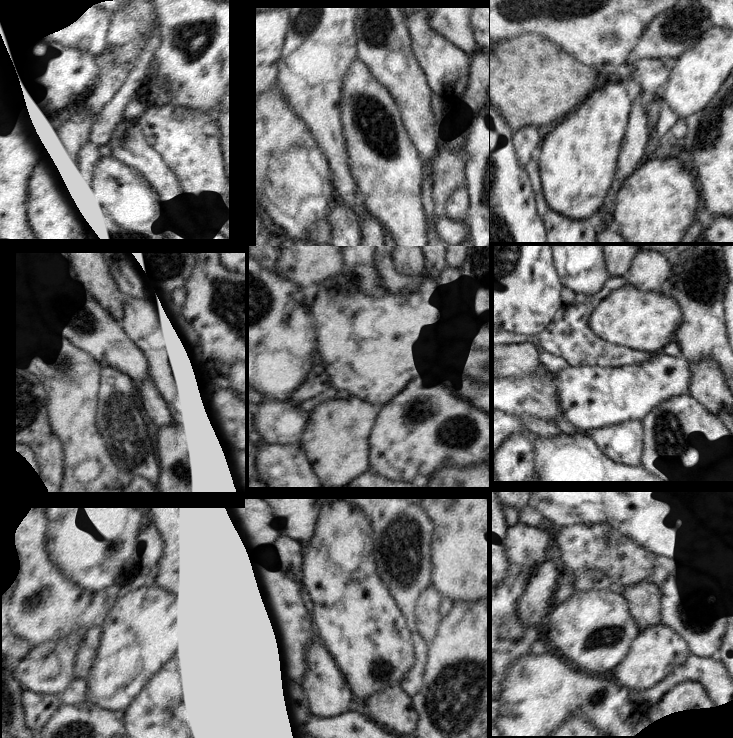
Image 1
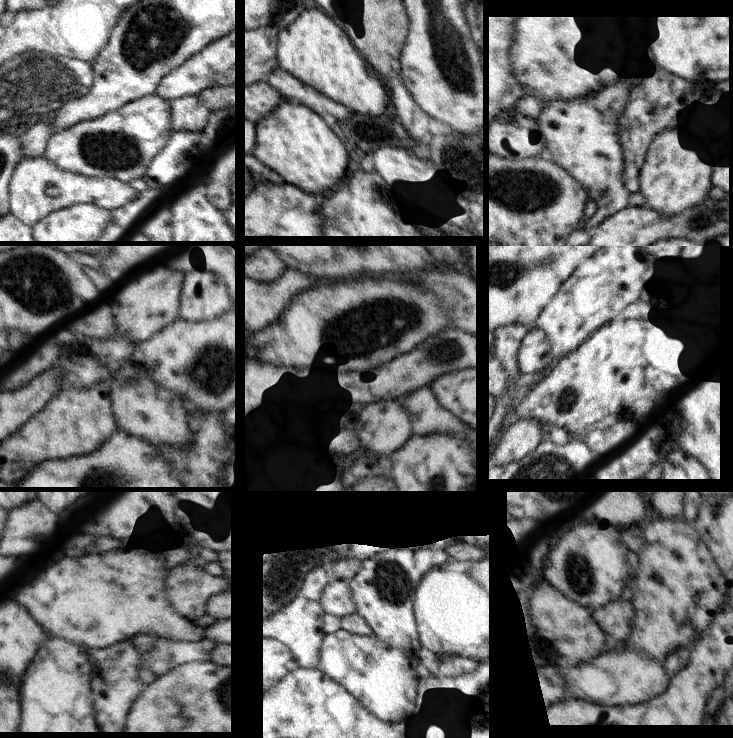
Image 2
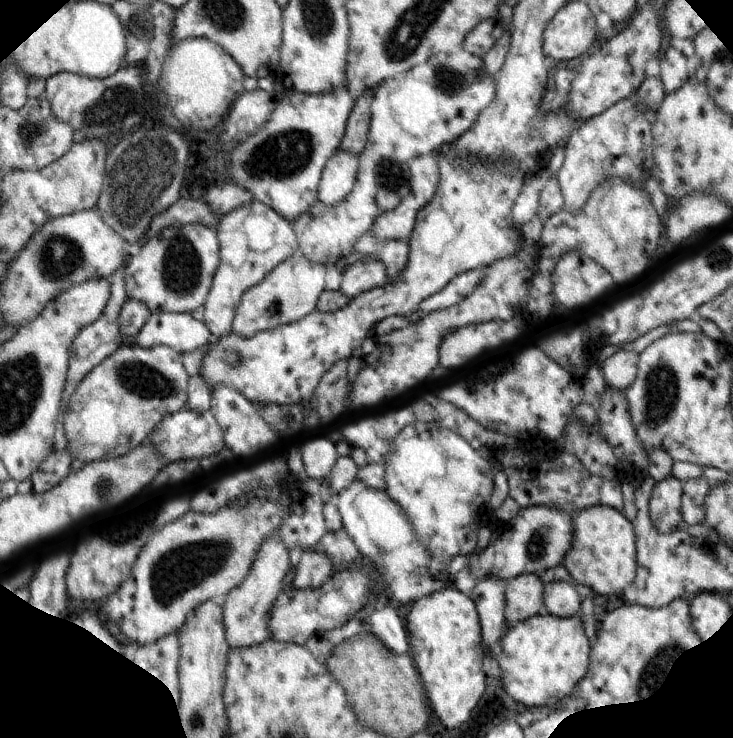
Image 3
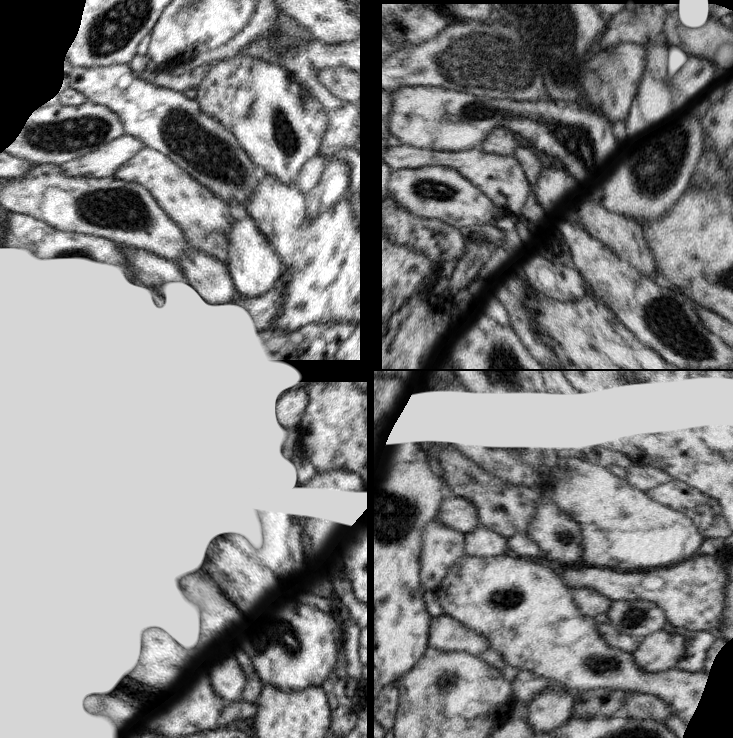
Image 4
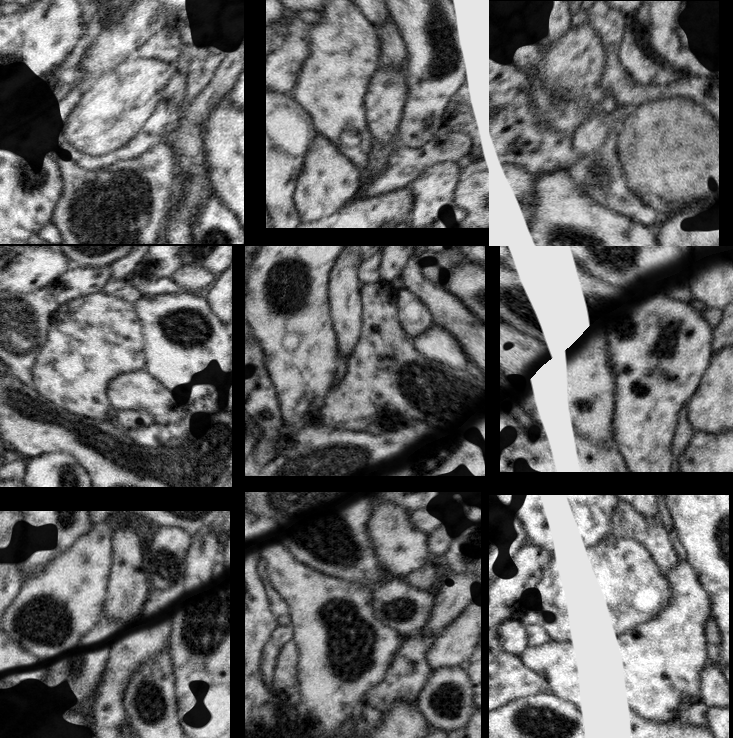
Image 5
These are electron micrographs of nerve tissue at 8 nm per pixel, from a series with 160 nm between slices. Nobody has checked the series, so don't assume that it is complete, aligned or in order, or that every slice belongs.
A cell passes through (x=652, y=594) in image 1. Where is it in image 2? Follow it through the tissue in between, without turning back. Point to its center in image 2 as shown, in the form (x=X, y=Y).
(x=613, y=621)

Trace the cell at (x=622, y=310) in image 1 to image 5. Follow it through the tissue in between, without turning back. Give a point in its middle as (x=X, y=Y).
(x=732, y=379)

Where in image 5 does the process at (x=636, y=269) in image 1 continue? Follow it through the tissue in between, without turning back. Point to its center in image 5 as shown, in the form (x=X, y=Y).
(x=715, y=282)

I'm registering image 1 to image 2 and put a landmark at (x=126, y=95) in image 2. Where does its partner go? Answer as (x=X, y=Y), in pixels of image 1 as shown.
(x=125, y=340)

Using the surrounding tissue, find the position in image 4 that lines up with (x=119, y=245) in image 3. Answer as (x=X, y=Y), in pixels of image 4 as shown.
(x=426, y=71)

